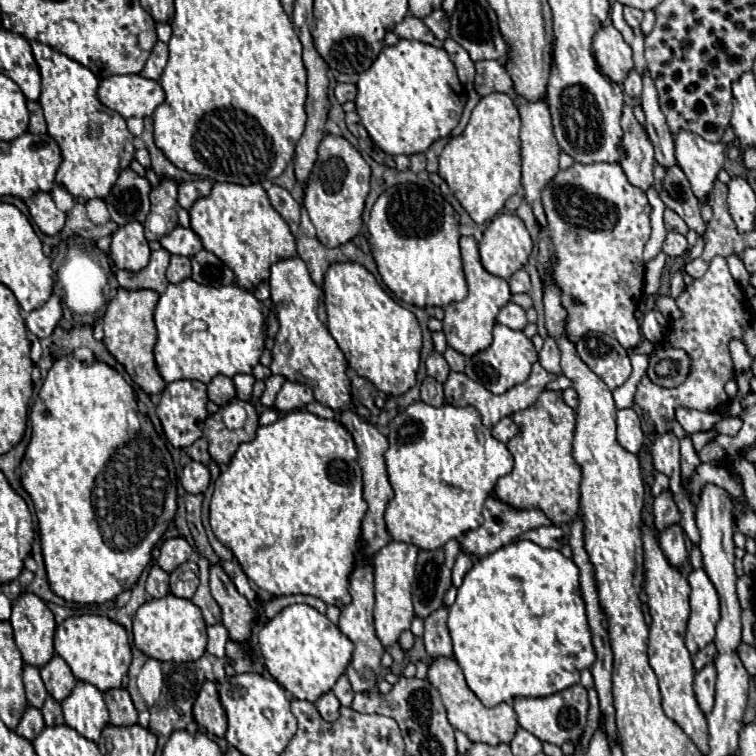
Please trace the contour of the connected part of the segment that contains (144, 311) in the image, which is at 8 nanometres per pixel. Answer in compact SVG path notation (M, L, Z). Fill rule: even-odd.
M118 289L116 297L108 303L104 315L104 343L108 351L126 367L134 383L138 383L146 393L158 395L166 383L158 373L154 361L154 345L156 345L156 327L154 327L154 309L158 303L158 293L152 289Z

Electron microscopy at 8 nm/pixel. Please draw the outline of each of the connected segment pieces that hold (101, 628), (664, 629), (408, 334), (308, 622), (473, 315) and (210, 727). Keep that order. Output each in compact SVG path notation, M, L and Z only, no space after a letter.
M78 615L68 617L56 627L54 635L56 653L70 665L78 681L96 685L100 691L108 691L122 685L124 675L128 673L132 651L128 643L128 633L124 625L102 617L102 615Z
M644 525L642 527L642 539L644 539L644 567L646 567L646 595L648 595L648 607L652 615L650 623L650 637L648 637L648 657L650 667L654 669L662 693L662 707L664 713L676 721L682 731L694 741L694 745L700 749L702 755L708 753L708 725L706 717L696 701L694 695L694 665L690 659L690 651L686 649L684 635L686 635L686 623L690 617L690 605L688 595L690 587L688 581L682 577L682 573L666 561L662 549L658 547L656 537L652 531Z
M332 263L324 275L326 327L348 359L350 369L370 379L386 395L402 395L416 383L422 333L412 311L396 303L360 263Z
M304 603L288 605L270 619L258 631L258 645L270 675L294 699L306 701L316 701L324 691L330 691L352 657L352 643L340 635L340 629L326 615Z
M460 237L460 251L462 251L462 263L464 263L464 275L468 281L468 297L462 301L454 301L444 307L444 335L450 347L454 347L458 353L470 357L476 351L486 349L492 343L492 327L496 323L496 315L504 303L510 301L512 293L508 287L508 281L502 277L496 277L488 273L478 255L478 243L474 237Z
M206 681L196 697L196 703L194 703L194 719L196 723L206 729L210 735L222 739L224 733L226 733L226 713L224 713L224 707L220 703L220 697L218 697L218 689L216 689L216 683L212 681Z

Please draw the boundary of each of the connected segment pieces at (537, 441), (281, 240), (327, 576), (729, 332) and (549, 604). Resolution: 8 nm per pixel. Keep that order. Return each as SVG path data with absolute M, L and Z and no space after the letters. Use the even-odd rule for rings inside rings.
M544 391L534 405L512 415L518 433L508 441L508 451L514 457L514 469L496 483L496 497L516 509L542 509L556 525L572 521L580 511L580 467L572 457L574 411L564 403L560 391Z
M214 183L210 195L194 201L194 205L190 209L190 227L202 239L204 249L212 251L216 257L220 257L224 263L228 263L228 267L232 267L232 271L236 275L236 283L242 289L258 287L260 281L268 279L268 267L272 263L286 259L288 255L296 255L296 239L294 239L288 223L284 223L284 219L270 205L268 195L260 183L254 183L254 185Z
M300 409L300 411L284 413L272 425L258 427L256 439L250 443L242 443L238 447L238 451L234 453L234 457L228 463L228 469L222 471L218 481L214 483L214 493L212 493L212 501L210 501L210 527L216 535L216 539L234 553L234 557L242 565L244 573L248 575L248 579L254 581L256 587L260 587L262 591L268 591L270 595L296 595L296 593L314 595L314 597L320 597L326 605L336 605L342 609L352 601L350 593L348 593L348 577L354 569L356 541L360 535L360 525L362 525L366 509L368 509L368 505L362 497L362 469L358 465L358 451L354 447L350 433L338 421L328 421L328 419L322 419L318 415L312 415L304 409Z
M720 255L712 259L708 271L700 279L694 279L692 285L688 285L680 293L676 305L682 309L684 317L670 323L666 341L674 347L682 347L690 355L692 371L688 379L676 389L656 387L648 377L642 377L634 395L634 401L650 415L654 429L660 433L670 431L670 419L674 419L676 407L688 407L708 413L722 413L726 409L728 395L724 391L724 385L732 379L732 357L728 343L734 337L742 339L744 331L752 323L746 295L742 287L732 279L728 263Z
M518 539L472 565L450 607L448 629L454 643L454 657L466 675L466 683L486 707L512 703L514 697L548 697L564 691L576 685L580 671L596 661L580 593L578 567L560 551L544 549L528 539Z

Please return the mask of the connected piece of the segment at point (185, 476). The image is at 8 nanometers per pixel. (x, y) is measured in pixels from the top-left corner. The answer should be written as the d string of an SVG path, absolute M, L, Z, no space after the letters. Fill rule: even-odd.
M192 461L184 467L180 481L188 493L204 493L208 489L208 483L210 483L210 471L206 465Z

